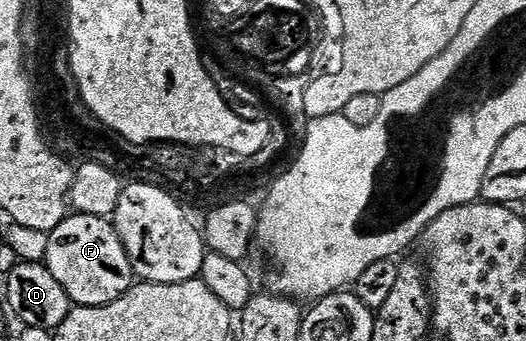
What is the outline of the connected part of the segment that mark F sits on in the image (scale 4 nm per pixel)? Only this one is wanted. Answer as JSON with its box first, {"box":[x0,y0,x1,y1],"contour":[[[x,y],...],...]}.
{"box":[44,213,136,307],"contour":[[[71,213],[63,223],[56,225],[54,231],[49,232],[49,237],[44,266],[50,270],[52,277],[56,277],[56,281],[60,281],[64,293],[68,293],[71,304],[80,307],[108,305],[134,286],[136,276],[132,269],[132,261],[128,261],[128,253],[109,218],[101,219],[95,215]]]}

